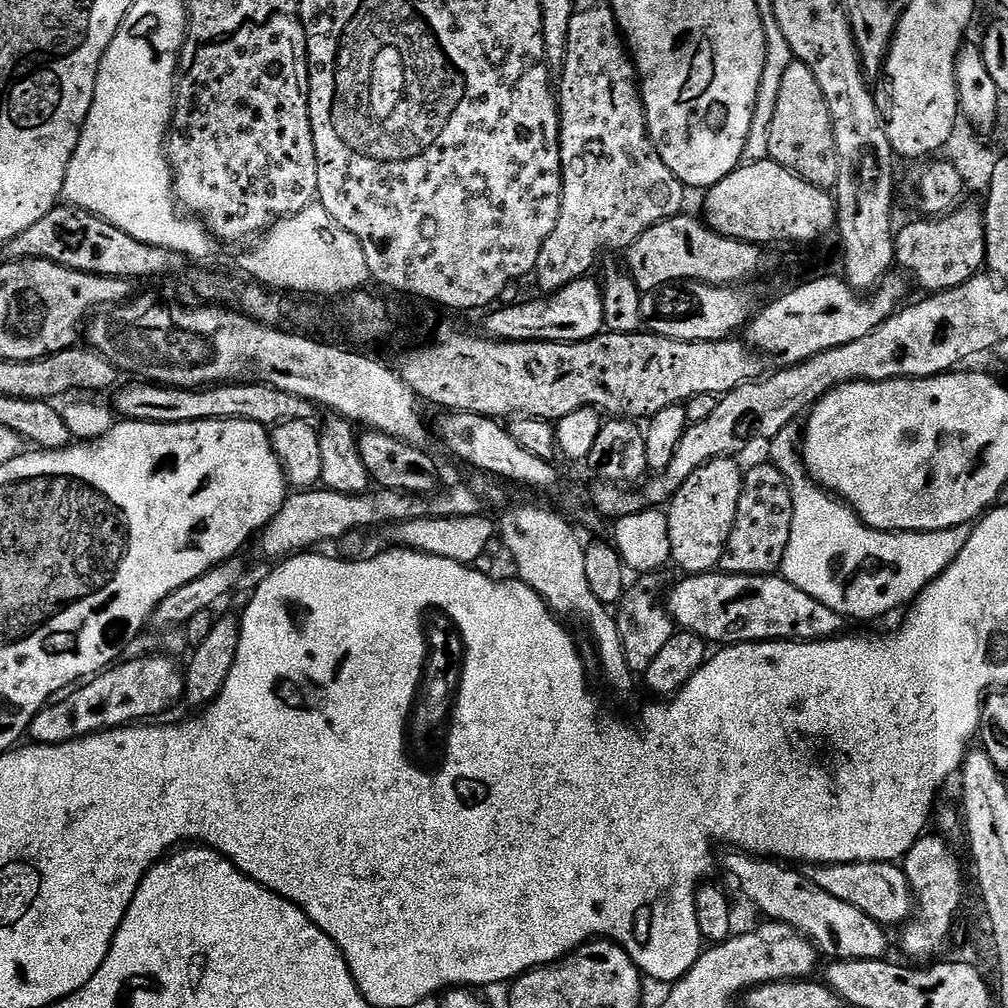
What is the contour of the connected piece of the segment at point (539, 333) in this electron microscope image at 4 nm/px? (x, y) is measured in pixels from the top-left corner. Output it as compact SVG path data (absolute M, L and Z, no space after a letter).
M581 278L562 286L557 292L551 293L544 300L528 300L512 302L508 308L497 307L497 312L489 311L484 320L483 331L494 340L513 340L514 342L526 342L527 340L549 340L555 344L577 344L583 340L592 340L601 335L604 328L604 293L601 285L592 281L592 278Z

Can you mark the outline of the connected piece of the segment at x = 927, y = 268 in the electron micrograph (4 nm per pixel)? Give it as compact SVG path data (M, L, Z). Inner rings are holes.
M964 202L955 210L939 218L920 218L917 224L908 224L904 229L895 233L896 259L895 263L905 268L903 271L909 277L913 276L925 293L935 294L962 286L985 267L986 238L984 237L984 213L981 205Z

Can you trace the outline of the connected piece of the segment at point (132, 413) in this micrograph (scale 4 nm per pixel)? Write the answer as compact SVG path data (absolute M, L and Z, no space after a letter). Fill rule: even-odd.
M151 382L132 383L136 384L128 384L124 389L121 387L115 393L115 411L126 420L149 420L155 424L181 424L191 420L245 420L275 426L283 420L313 419L312 401L303 400L294 394L286 394L269 384L221 382L215 386L201 386L195 389L169 388Z

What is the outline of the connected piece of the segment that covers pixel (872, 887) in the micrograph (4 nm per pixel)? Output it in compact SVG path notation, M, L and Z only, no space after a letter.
M883 860L853 864L806 864L802 871L811 884L826 890L826 894L834 894L834 898L842 898L842 902L850 902L850 906L858 906L862 914L874 918L879 924L900 926L913 915L912 886L899 863Z

